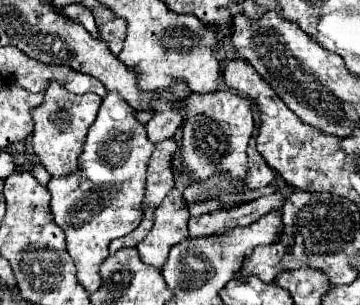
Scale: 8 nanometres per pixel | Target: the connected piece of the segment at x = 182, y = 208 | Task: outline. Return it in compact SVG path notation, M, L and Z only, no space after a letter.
M171 190L155 210L151 232L135 246L145 264L161 268L169 250L187 238L189 210L179 190Z

